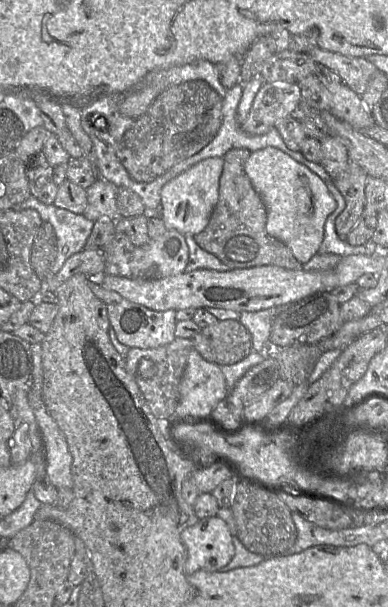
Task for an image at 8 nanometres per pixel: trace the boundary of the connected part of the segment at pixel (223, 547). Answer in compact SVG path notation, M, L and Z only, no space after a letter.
M217 516L199 519L196 524L184 529L181 541L187 552L187 576L199 570L220 571L235 555L229 528Z

